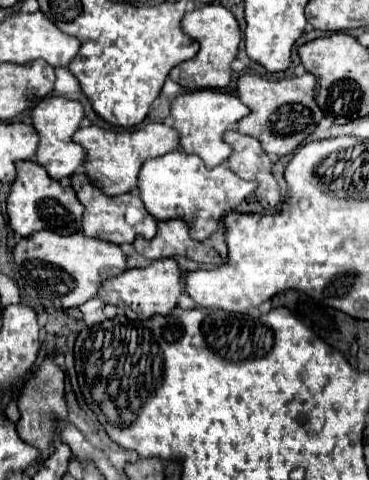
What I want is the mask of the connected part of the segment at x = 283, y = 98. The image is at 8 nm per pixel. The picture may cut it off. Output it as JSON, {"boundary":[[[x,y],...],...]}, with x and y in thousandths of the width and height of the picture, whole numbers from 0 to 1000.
{"boundary":[[[824,152],[818,160],[726,169],[699,156],[656,156],[645,165],[645,206],[678,223],[672,244],[645,252],[645,277],[683,281],[710,298],[726,323],[780,323],[808,310],[873,248],[873,231],[851,210],[856,160]]]}

